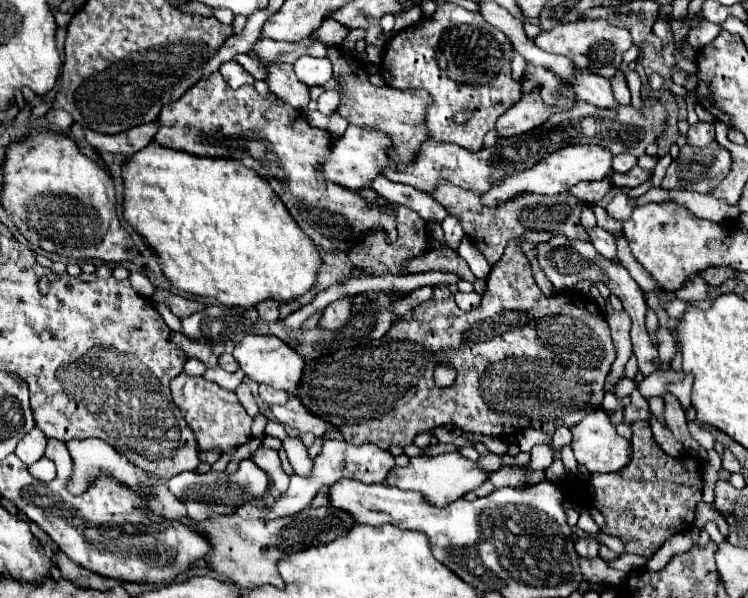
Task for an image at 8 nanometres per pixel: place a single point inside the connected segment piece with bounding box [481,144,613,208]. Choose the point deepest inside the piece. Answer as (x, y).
(572, 164)

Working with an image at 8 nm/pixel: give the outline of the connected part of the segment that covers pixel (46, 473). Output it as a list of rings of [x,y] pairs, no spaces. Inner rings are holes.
[[[45,456],[35,464],[28,466],[28,471],[34,478],[45,483],[49,483],[56,476],[54,463]]]

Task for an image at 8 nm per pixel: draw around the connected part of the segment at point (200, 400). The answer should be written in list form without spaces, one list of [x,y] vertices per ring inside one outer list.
[[[179,374],[171,380],[171,398],[181,410],[187,426],[193,430],[197,444],[201,450],[221,448],[223,452],[231,450],[237,444],[245,444],[251,438],[253,418],[245,412],[235,392],[221,388],[215,382],[207,382],[205,378],[195,378],[189,374]]]

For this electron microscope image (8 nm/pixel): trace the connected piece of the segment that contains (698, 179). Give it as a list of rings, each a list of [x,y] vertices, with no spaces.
[[[711,142],[703,148],[685,144],[677,160],[667,168],[661,180],[663,190],[691,190],[711,192],[731,170],[731,154],[727,148]]]

